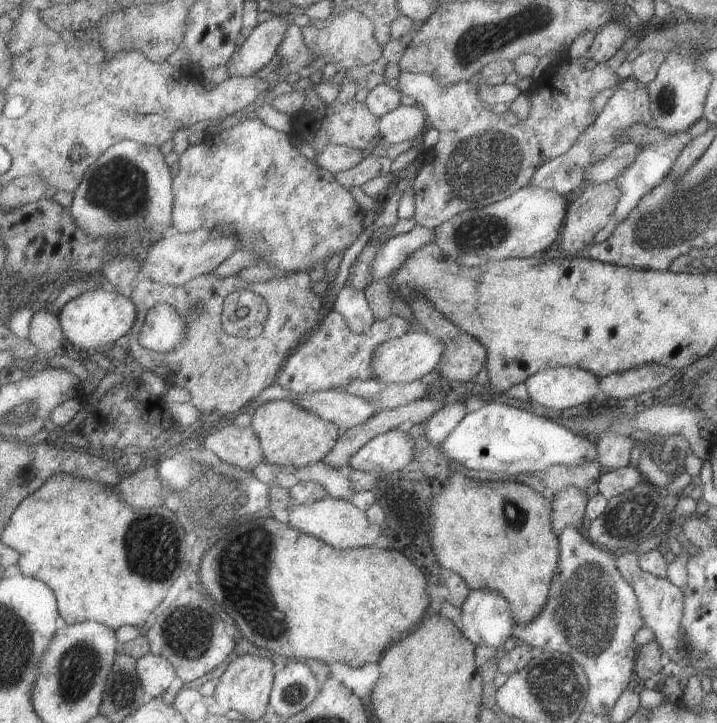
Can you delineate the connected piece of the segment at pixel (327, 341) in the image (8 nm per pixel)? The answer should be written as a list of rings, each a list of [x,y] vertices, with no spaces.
[[[331,310],[318,328],[309,333],[302,344],[291,354],[278,378],[278,384],[293,394],[314,393],[339,389],[350,385],[355,379],[374,378],[374,354],[384,342],[403,336],[415,329],[405,318],[389,315],[385,320],[375,321],[369,331],[356,333],[339,311]]]

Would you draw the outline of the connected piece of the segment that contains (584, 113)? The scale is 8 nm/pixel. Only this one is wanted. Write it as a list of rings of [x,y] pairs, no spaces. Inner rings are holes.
[[[613,17],[597,30],[589,48],[581,56],[566,58],[565,63],[551,63],[539,77],[532,81],[533,87],[526,91],[531,105],[524,120],[517,119],[509,110],[502,113],[487,110],[475,94],[477,79],[467,83],[444,85],[429,74],[402,71],[398,78],[400,91],[402,94],[411,96],[424,108],[431,126],[439,132],[438,143],[424,152],[420,171],[413,182],[416,194],[415,222],[435,229],[466,210],[502,201],[503,198],[509,197],[527,185],[537,167],[567,152],[579,134],[597,116],[592,107],[593,97],[603,89],[619,87],[622,80],[608,67],[608,61],[620,49],[629,34],[626,19]],[[587,60],[593,60],[594,66],[586,68]]]

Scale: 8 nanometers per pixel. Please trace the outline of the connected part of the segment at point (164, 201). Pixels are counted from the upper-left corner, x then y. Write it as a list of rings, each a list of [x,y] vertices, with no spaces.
[[[127,139],[114,144],[107,154],[91,164],[73,193],[69,208],[78,225],[95,238],[126,237],[133,231],[149,231],[152,241],[157,242],[172,232],[173,181],[173,174],[159,147]]]

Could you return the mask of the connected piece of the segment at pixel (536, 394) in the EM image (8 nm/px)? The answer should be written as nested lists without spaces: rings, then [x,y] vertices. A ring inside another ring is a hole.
[[[553,367],[537,371],[523,382],[529,398],[551,411],[592,404],[599,383],[592,372],[574,367]]]

